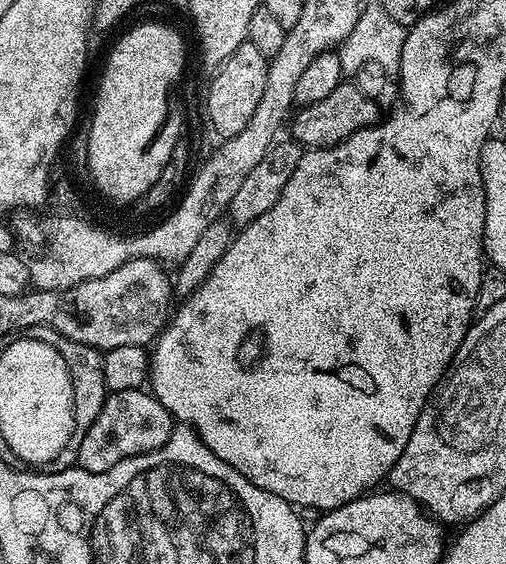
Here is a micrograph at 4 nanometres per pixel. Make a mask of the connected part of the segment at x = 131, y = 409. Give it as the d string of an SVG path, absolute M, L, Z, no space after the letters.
M128 389L127 391L109 392L104 401L104 409L100 409L100 417L96 417L96 421L92 421L92 425L82 434L77 466L92 473L104 473L128 457L160 449L160 445L164 445L174 432L175 426L176 423L170 411L164 409L164 405L160 405L158 398L149 390Z

